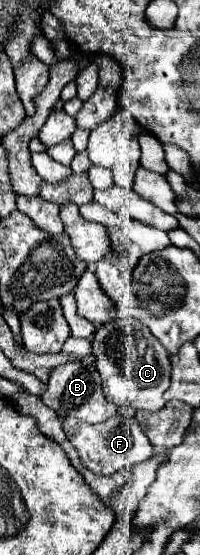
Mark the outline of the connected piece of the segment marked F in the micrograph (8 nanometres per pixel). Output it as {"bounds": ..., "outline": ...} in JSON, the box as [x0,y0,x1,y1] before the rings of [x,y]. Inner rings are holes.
{"bounds":[63,416,153,476],"outline":[[[115,416],[105,420],[103,424],[83,424],[75,418],[65,418],[63,420],[63,432],[67,434],[69,442],[77,448],[81,462],[95,474],[101,476],[109,476],[115,474],[119,470],[131,468],[139,462],[145,462],[153,456],[153,448],[149,450],[149,438],[143,434],[141,426],[137,422],[133,422],[133,418],[125,418],[125,416]]]}

